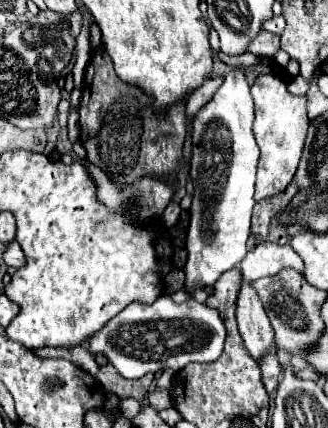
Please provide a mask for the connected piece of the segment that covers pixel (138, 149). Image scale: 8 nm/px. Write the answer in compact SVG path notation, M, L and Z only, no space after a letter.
M103 47L93 51L87 65L79 113L81 145L87 151L87 159L103 169L111 181L131 185L145 175L169 177L171 171L177 169L187 133L185 103L175 103L167 111L155 115L153 99L115 77L111 57Z

